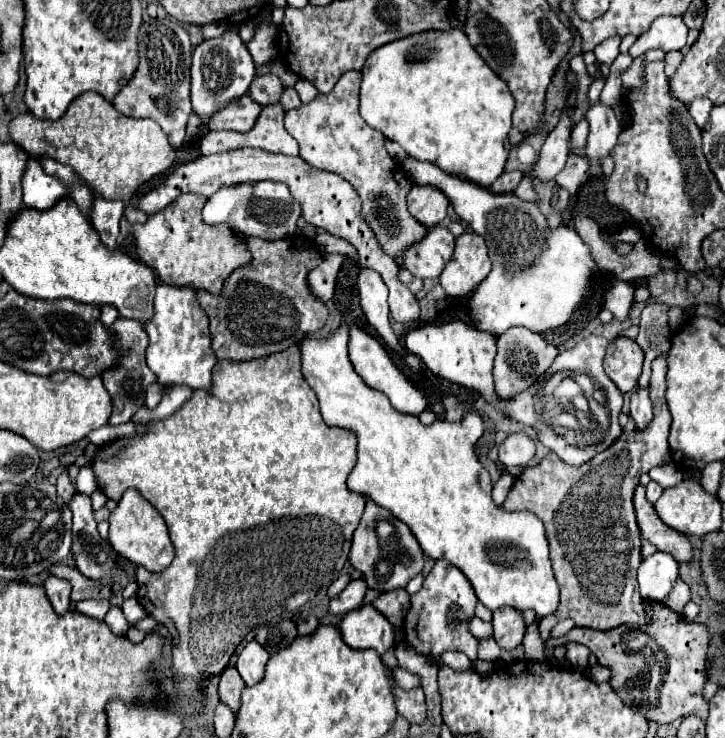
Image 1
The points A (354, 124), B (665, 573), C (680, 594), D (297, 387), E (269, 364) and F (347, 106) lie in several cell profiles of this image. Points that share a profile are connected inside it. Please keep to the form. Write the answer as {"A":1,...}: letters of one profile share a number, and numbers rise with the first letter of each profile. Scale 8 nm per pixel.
{"A":1,"B":2,"C":3,"D":4,"E":4,"F":1}

